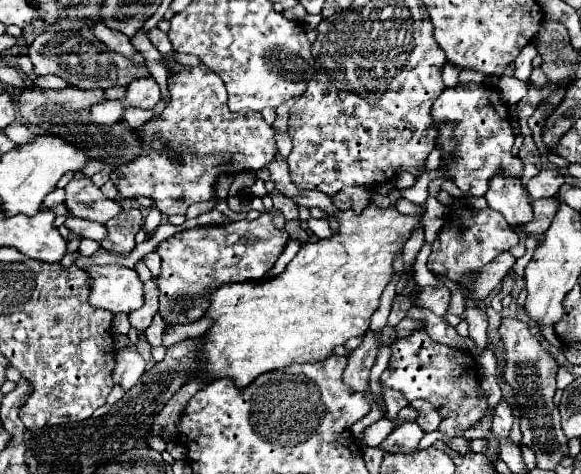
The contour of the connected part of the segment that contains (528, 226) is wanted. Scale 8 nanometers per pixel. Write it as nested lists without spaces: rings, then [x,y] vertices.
[[[542,198],[542,200],[534,200],[534,218],[532,222],[526,222],[524,226],[516,226],[514,232],[518,236],[528,236],[528,234],[544,234],[552,222],[552,216],[556,214],[560,206],[560,200],[556,198]]]

